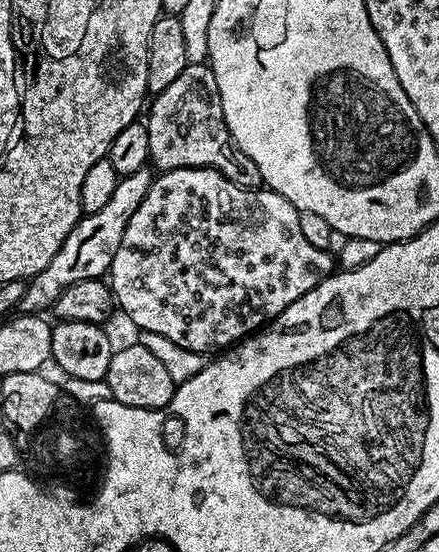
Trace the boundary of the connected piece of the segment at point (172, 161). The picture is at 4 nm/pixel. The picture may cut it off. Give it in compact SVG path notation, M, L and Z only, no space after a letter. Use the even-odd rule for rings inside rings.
M207 64L185 66L179 77L148 103L147 114L148 110L149 162L158 171L211 168L240 186L257 188L262 185L255 160L233 143L223 116L223 100L219 100L219 84L215 84L215 72Z

